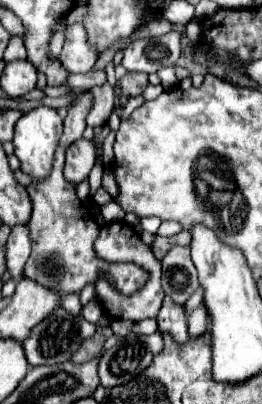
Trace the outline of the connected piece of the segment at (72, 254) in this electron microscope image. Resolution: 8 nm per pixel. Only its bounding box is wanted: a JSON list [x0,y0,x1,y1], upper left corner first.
[24,92,148,296]

